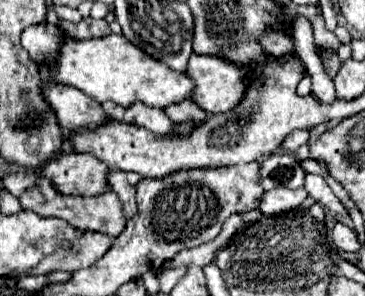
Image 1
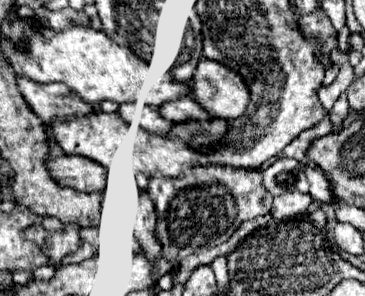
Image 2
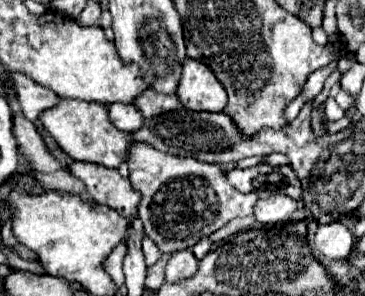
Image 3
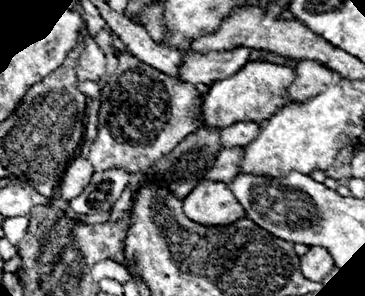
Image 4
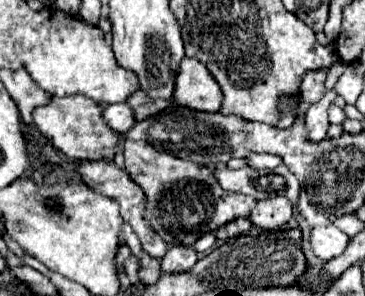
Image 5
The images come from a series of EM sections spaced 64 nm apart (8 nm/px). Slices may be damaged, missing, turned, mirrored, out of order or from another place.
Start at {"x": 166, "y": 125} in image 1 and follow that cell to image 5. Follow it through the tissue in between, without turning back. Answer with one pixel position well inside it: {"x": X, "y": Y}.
{"x": 119, "y": 117}

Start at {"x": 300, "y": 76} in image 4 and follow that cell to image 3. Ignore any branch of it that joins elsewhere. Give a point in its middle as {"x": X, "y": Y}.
{"x": 32, "y": 98}

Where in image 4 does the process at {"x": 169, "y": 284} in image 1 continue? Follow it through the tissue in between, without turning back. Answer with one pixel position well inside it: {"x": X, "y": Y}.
{"x": 91, "y": 17}

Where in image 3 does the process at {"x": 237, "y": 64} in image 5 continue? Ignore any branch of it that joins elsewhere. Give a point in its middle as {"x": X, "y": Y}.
{"x": 263, "y": 55}

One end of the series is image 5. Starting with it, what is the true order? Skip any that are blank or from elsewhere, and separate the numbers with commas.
5, 3, 4, 2, 1

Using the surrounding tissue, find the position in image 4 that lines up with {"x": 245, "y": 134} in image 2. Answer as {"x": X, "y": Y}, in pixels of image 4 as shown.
{"x": 164, "y": 194}

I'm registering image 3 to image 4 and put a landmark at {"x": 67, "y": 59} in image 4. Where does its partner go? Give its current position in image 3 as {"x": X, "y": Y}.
{"x": 196, "y": 293}

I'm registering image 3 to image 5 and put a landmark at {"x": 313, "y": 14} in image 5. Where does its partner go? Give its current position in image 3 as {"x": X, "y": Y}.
{"x": 313, "y": 14}

